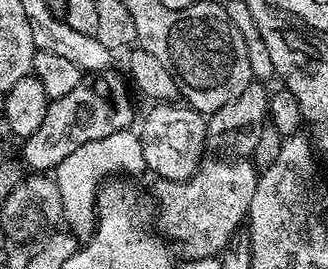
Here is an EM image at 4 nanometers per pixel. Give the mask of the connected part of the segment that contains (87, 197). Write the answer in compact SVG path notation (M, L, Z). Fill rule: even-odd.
M133 129L121 130L106 136L104 140L96 140L76 148L54 171L63 206L63 221L65 225L69 225L69 231L79 241L89 239L97 226L97 196L103 180L110 176L108 174L120 171L126 174L144 174L147 171L142 139Z

